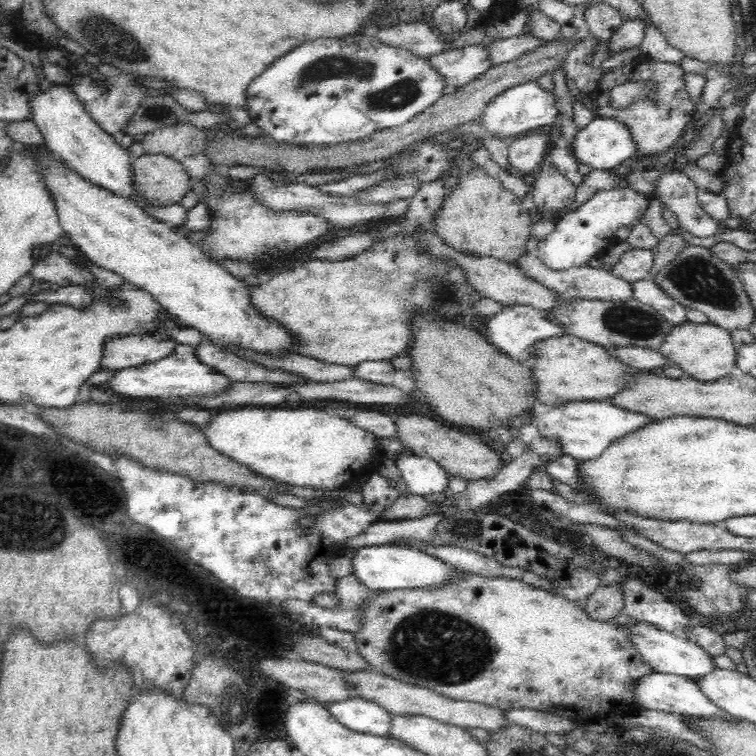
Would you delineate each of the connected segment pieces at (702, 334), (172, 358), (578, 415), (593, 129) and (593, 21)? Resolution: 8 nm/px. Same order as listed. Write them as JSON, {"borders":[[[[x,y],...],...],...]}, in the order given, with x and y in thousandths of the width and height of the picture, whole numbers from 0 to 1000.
{"borders":[[[[907,422],[902,429],[890,430],[869,466],[885,483],[903,489],[906,497],[923,505],[944,505],[963,497],[974,487],[974,463],[963,440],[944,429],[919,429]]],[[[235,455],[229,467],[206,476],[206,479],[152,491],[143,500],[140,508],[146,516],[151,517],[151,521],[160,521],[164,526],[206,526],[212,524],[230,526],[231,524],[254,524],[270,519],[276,521],[299,519],[304,513],[307,503],[302,501],[302,496],[271,484],[259,472],[259,467],[257,467],[259,463],[261,458]]],[[[799,529],[747,532],[743,536],[718,537],[716,544],[709,538],[706,558],[696,558],[696,563],[709,567],[714,579],[738,587],[743,599],[762,610],[783,610],[794,603],[808,582],[820,579],[857,558],[862,558],[860,550],[825,542],[812,537],[807,529]]],[[[803,153],[786,155],[762,175],[755,188],[755,205],[772,226],[807,225],[840,202],[841,189],[837,188],[831,168],[817,161],[816,157]]],[[[796,3],[771,8],[770,16],[772,29],[787,53],[783,69],[775,74],[775,85],[779,86],[786,73],[792,69],[795,69],[795,79],[803,77],[802,54],[823,30],[817,17]]]]}

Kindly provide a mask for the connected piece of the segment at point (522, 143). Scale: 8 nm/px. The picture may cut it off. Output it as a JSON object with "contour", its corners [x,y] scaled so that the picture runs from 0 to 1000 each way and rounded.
{"contour":[[[705,179],[680,183],[672,187],[672,202],[668,225],[675,230],[705,228],[722,206],[731,179]]]}

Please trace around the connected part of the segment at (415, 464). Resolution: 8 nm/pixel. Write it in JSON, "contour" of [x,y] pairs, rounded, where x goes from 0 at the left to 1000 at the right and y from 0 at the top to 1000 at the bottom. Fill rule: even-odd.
{"contour":[[[529,599],[520,608],[542,653],[577,653],[590,646],[594,628],[574,607],[548,599]]]}

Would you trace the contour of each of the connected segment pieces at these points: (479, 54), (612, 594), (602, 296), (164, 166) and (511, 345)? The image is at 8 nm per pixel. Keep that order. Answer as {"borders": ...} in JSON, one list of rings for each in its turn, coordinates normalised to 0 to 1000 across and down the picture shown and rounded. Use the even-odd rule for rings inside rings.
{"borders":[[[[623,60],[603,66],[587,66],[563,77],[581,98],[589,101],[589,114],[608,116],[647,93],[639,61]]],[[[816,769],[791,775],[769,802],[780,819],[807,824],[823,807],[824,796],[825,784]]],[[[698,333],[680,345],[683,353],[688,353],[694,362],[701,365],[701,369],[710,370],[730,386],[737,386],[743,392],[743,397],[751,397],[754,393],[770,397],[796,397],[796,398],[825,398],[836,397],[836,378],[833,374],[823,372],[812,366],[804,358],[794,354],[779,353],[772,351],[769,353],[757,353],[743,357],[733,357],[725,354],[708,333]]],[[[217,204],[187,205],[175,214],[175,229],[183,263],[196,263],[196,270],[208,270],[210,274],[238,269],[250,253],[254,238],[238,214]]],[[[667,405],[659,415],[649,418],[643,426],[643,437],[646,438],[644,452],[659,460],[659,464],[668,466],[675,476],[693,480],[701,485],[705,480],[706,470],[701,467],[704,455],[724,450],[724,447],[742,446],[747,442],[739,431],[730,430],[722,419],[722,413],[714,411],[701,405]]]]}

